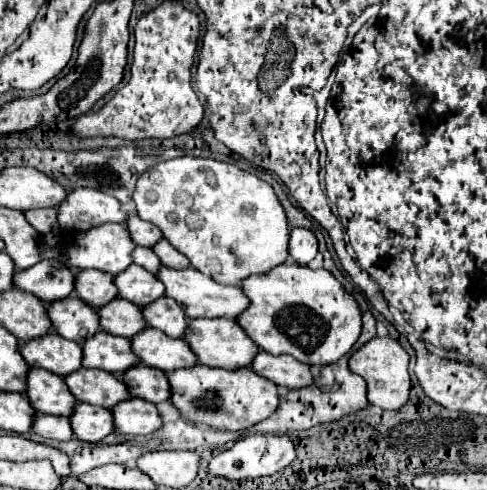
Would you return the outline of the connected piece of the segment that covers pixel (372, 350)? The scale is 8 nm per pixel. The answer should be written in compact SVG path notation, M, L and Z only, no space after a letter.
M373 337L369 343L365 343L361 349L357 349L349 359L349 369L367 381L367 399L371 405L381 407L385 411L395 411L405 405L409 399L409 355L407 351L391 337Z

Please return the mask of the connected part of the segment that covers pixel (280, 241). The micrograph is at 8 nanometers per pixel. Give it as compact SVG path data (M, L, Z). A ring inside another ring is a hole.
M177 157L147 169L133 191L137 215L161 229L163 237L183 253L195 269L209 273L221 285L239 285L241 279L285 263L289 247L289 225L281 203L269 183L239 169L235 163L221 163L201 157Z

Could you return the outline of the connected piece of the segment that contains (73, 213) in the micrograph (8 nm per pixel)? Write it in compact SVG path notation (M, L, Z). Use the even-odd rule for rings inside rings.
M81 187L69 193L69 199L57 207L57 219L63 229L89 229L101 223L125 223L127 213L121 211L121 203L103 191Z

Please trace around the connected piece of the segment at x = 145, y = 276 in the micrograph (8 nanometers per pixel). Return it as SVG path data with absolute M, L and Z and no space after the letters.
M131 263L127 271L121 271L119 275L113 277L119 297L135 303L135 305L147 305L155 299L159 299L165 291L165 287L159 283L155 275L145 271L143 267Z

